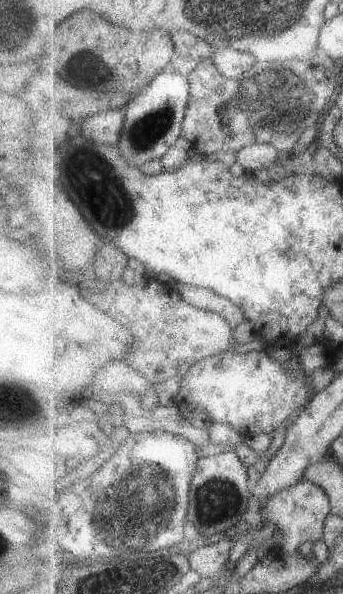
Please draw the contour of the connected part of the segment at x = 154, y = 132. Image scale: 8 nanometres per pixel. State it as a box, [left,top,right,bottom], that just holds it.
[119,69,190,168]

